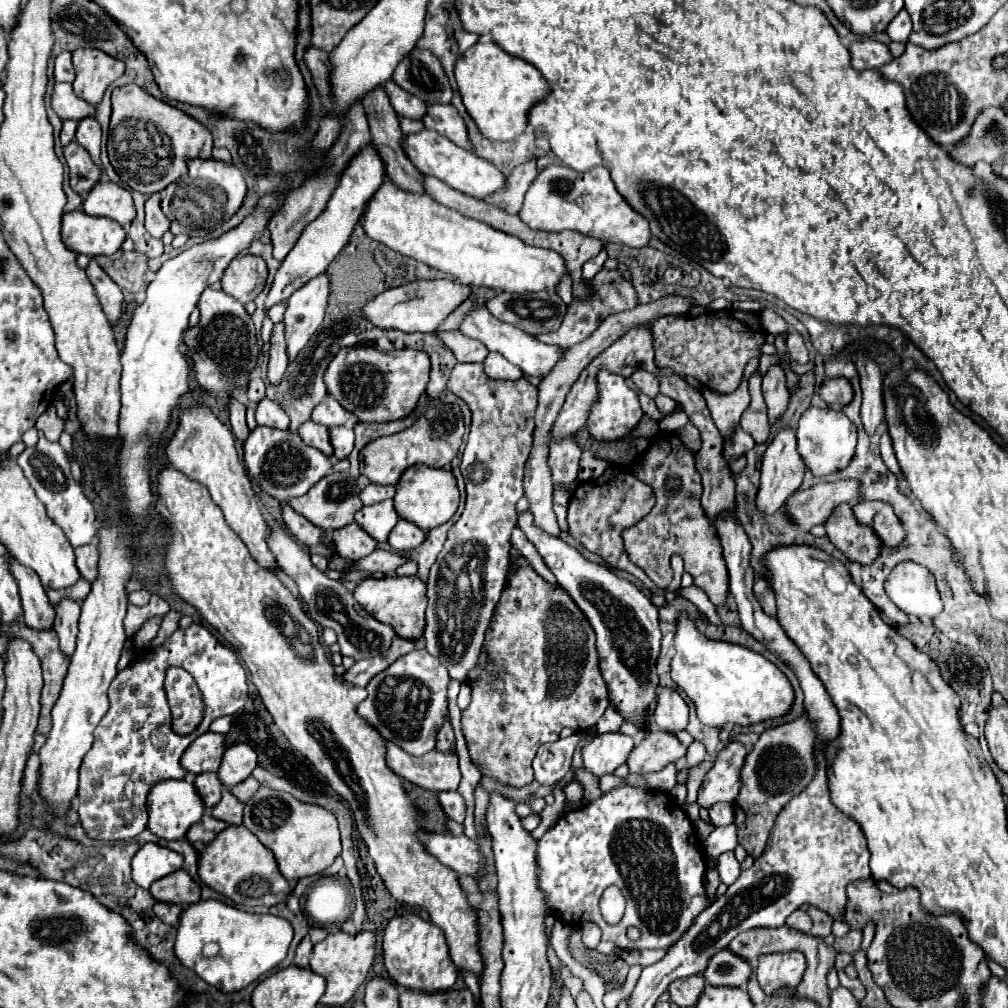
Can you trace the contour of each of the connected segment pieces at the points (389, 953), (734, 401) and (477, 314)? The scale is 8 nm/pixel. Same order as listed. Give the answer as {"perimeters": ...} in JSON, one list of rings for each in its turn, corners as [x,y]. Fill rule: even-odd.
{"perimeters":[[[[416,914],[394,916],[388,922],[384,930],[384,966],[398,986],[408,986],[412,990],[448,990],[458,978],[458,972],[448,956],[444,932]]],[[[761,355],[756,356],[747,364],[744,378],[742,378],[742,382],[740,382],[740,386],[738,386],[736,392],[732,392],[732,394],[716,394],[716,392],[708,392],[706,388],[702,390],[714,424],[718,426],[720,434],[724,438],[728,438],[728,440],[730,440],[730,436],[734,436],[734,428],[740,426],[742,412],[750,404],[748,380],[750,380],[750,376],[758,369],[760,358]]],[[[476,308],[474,312],[470,312],[470,316],[466,316],[466,320],[462,322],[460,332],[464,336],[468,336],[468,338],[480,340],[488,350],[500,352],[508,362],[516,364],[524,374],[538,376],[538,378],[546,378],[550,368],[554,368],[554,364],[558,360],[562,360],[562,352],[566,352],[564,348],[558,348],[558,346],[552,346],[552,344],[544,344],[538,338],[534,338],[532,334],[526,334],[520,328],[514,328],[514,326],[494,318],[486,308]]]]}

